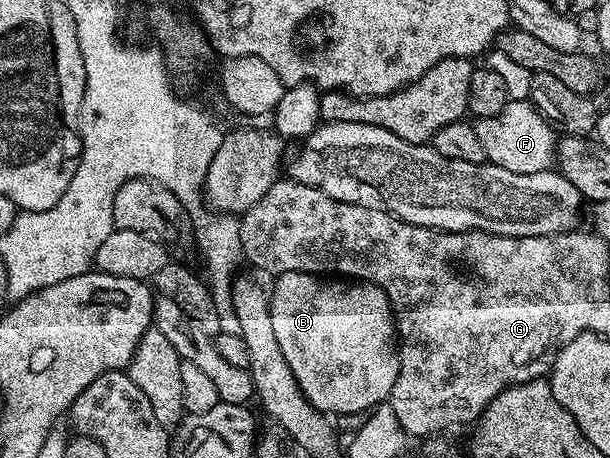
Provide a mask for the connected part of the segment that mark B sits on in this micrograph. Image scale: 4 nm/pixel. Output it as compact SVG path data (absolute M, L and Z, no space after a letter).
M287 271L283 275L274 276L275 284L269 287L271 315L274 328L274 336L277 337L281 350L285 353L285 360L289 363L289 368L293 371L293 377L300 387L301 393L316 410L326 413L331 417L340 415L370 412L379 406L380 403L386 403L390 400L391 390L397 381L399 372L400 348L397 346L397 328L395 326L395 316L391 309L389 297L375 283L366 281L348 281L343 277L324 277L323 275L310 275L304 271Z

